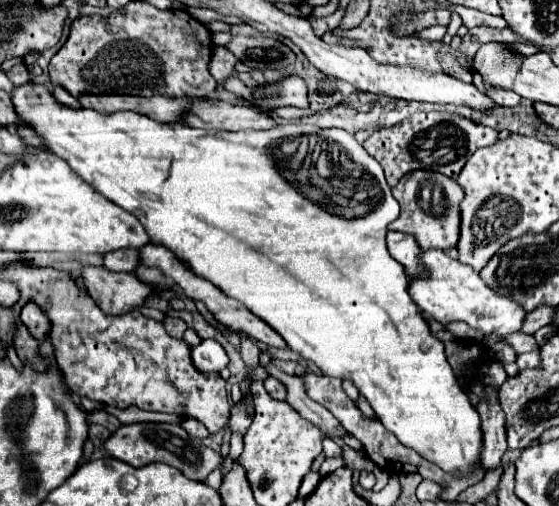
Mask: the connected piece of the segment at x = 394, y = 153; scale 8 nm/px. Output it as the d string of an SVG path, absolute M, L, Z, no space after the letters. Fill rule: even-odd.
M431 111L431 113L415 113L413 117L389 127L389 129L379 129L375 131L365 143L365 151L379 161L379 165L385 171L385 179L391 187L397 185L397 181L415 169L429 169L443 173L447 177L457 177L465 161L473 155L475 149L493 145L499 137L499 131L487 125L481 125L477 121L461 117L457 123L445 121L441 113Z

